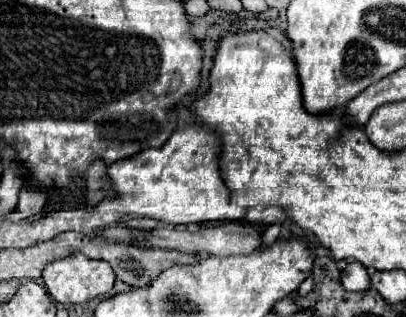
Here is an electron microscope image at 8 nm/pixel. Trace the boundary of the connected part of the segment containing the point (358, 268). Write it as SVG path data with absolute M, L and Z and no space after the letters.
M350 262L342 272L342 286L350 292L364 292L370 288L370 276L360 262Z

